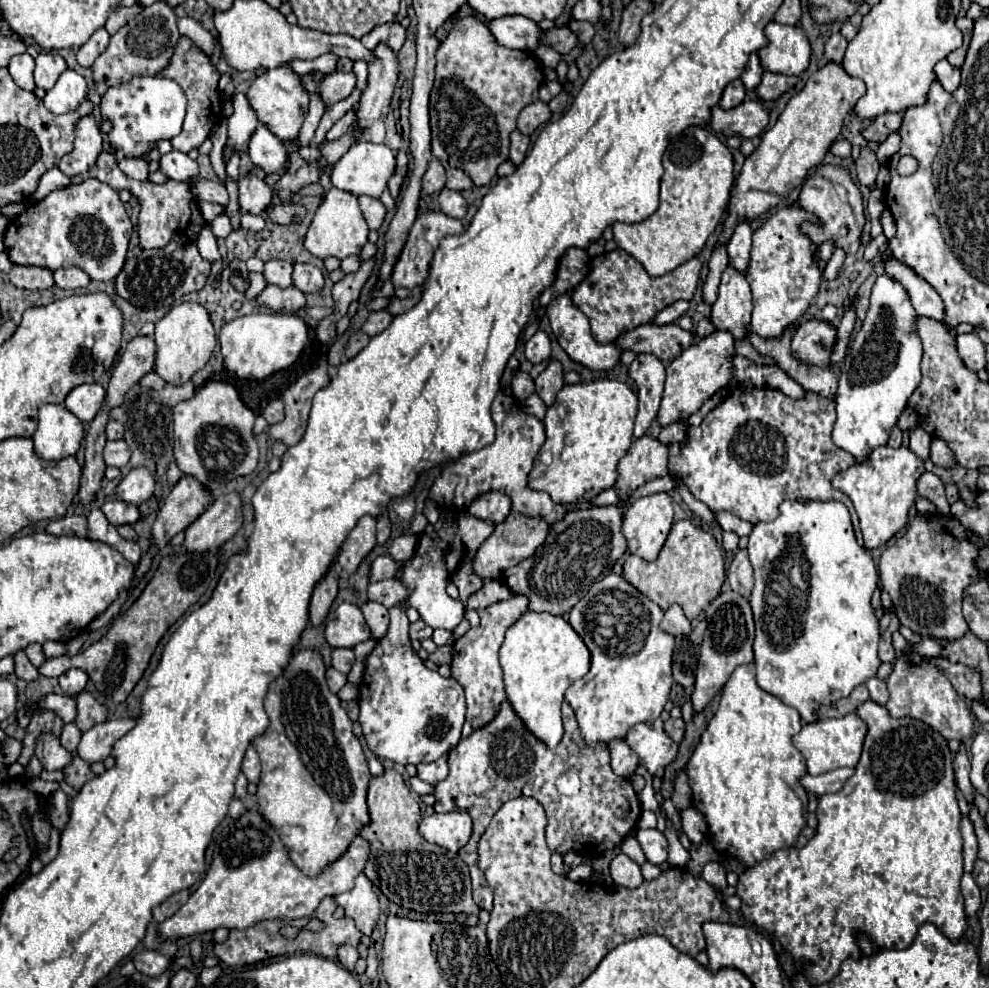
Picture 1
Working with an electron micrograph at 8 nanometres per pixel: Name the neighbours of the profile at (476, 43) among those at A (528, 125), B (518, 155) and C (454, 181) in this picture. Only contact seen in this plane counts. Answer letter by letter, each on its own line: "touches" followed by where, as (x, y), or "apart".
A: touches (521, 111)
B: touches (509, 142)
C: touches (464, 172)

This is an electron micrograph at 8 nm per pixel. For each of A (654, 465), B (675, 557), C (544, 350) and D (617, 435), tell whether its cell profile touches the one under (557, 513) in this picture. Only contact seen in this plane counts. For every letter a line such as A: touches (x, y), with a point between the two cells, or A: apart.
A: apart
B: apart
C: apart
D: touches (531, 469)

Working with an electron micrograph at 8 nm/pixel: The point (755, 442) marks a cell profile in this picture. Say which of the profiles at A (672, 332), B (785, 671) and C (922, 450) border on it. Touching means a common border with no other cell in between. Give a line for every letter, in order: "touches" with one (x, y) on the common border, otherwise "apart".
A: apart
B: touches (820, 501)
C: apart

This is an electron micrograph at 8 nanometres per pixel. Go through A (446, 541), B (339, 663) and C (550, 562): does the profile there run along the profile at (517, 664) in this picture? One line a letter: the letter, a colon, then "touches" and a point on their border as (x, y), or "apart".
A: apart
B: apart
C: touches (544, 612)

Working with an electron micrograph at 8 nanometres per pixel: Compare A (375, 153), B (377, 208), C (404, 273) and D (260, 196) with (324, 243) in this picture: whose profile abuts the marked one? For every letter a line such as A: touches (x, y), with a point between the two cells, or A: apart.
A: touches (344, 190)
B: touches (363, 213)
C: apart
D: apart

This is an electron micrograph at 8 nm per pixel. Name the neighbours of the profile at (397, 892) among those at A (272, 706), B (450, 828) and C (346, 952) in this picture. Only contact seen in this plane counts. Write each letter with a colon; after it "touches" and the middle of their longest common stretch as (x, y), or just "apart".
A: touches (367, 806)
B: touches (433, 843)
C: apart

